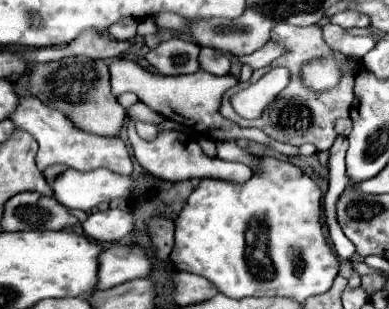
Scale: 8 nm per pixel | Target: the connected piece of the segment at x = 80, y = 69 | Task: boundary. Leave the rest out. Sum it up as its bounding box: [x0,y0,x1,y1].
[29,56,125,138]

